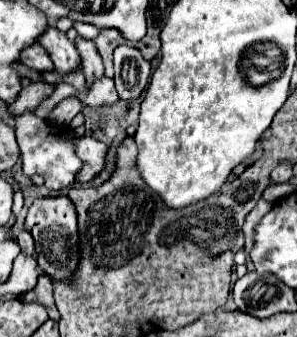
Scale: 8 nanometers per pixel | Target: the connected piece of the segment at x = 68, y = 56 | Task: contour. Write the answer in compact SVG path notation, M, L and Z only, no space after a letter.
M49 27L49 31L43 33L43 39L39 39L39 43L49 51L57 73L65 75L65 73L73 73L81 67L81 57L77 53L73 41L69 41L67 35L61 33L59 29Z

